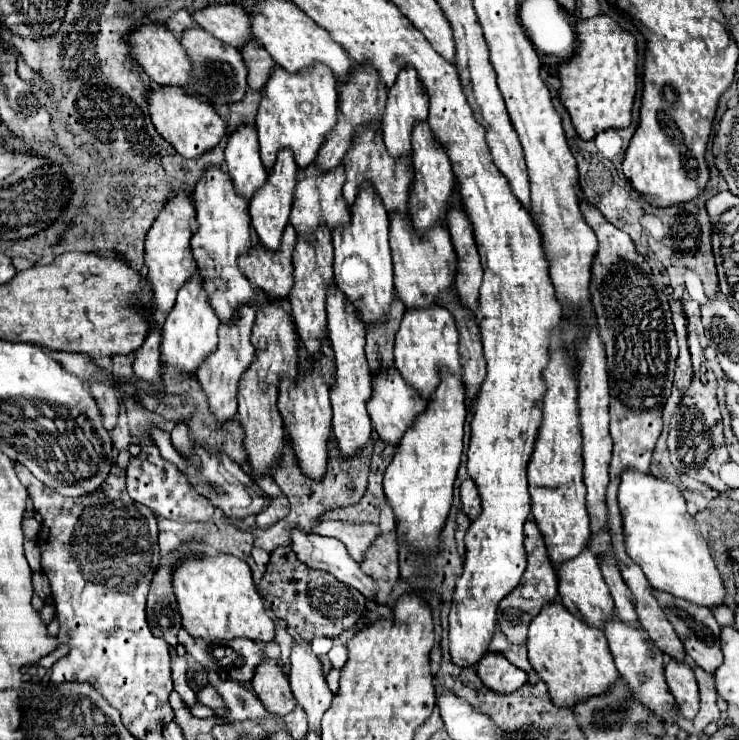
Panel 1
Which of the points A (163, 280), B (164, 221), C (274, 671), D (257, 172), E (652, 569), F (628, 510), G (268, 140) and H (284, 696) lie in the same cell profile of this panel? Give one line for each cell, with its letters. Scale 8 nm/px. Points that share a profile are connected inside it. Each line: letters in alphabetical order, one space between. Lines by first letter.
A B
C H
D
E F
G

